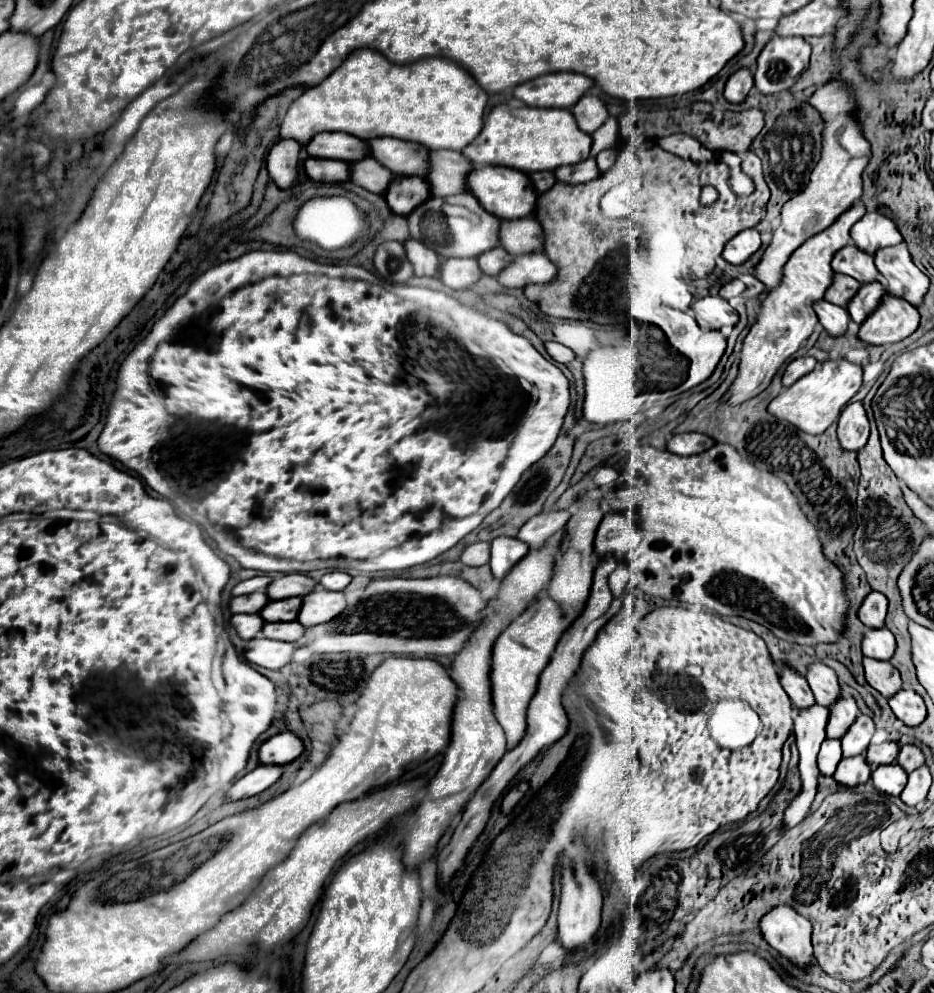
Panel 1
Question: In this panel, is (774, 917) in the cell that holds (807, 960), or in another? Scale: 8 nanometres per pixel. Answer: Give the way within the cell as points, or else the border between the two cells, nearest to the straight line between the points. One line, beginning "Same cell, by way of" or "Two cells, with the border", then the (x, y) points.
Same cell, by way of (797, 936)

